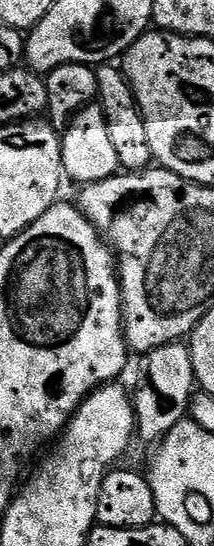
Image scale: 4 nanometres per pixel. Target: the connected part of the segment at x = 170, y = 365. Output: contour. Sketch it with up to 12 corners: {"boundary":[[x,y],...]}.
{"boundary":[[185,343],[145,353],[136,436],[157,446],[196,395]]}

